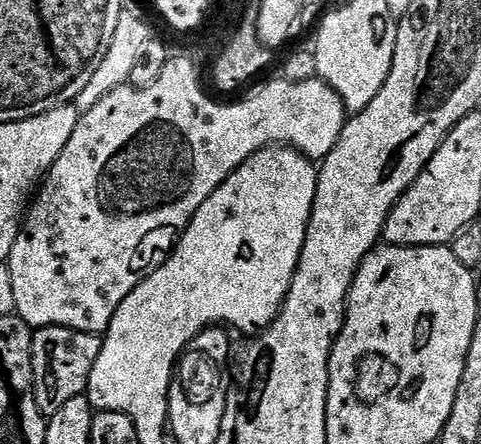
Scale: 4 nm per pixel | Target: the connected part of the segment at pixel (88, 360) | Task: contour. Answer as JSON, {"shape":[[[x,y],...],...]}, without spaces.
{"shape":[[[44,326],[34,336],[34,395],[44,416],[60,412],[68,400],[86,394],[92,368],[102,351],[102,338],[63,326]]]}

